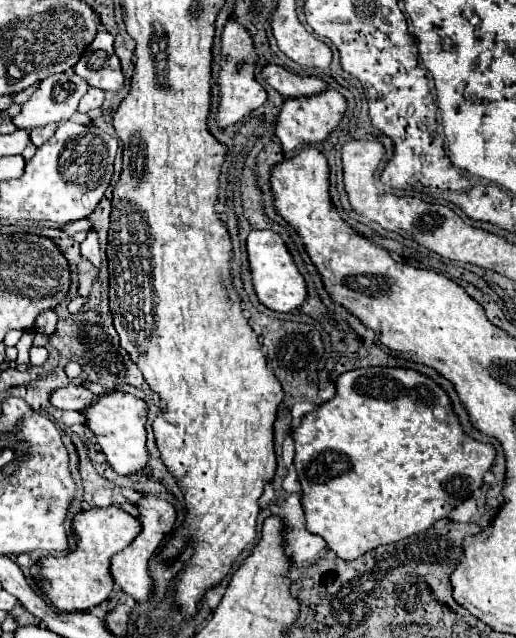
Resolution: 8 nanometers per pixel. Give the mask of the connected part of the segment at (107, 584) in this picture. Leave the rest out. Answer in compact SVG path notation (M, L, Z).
M117 506L89 508L73 518L73 532L77 538L75 550L65 556L39 558L41 574L35 576L37 588L59 612L83 612L91 606L99 606L109 598L113 590L113 578L109 574L109 560L113 554L129 546L141 532L141 524L135 516L123 512Z

